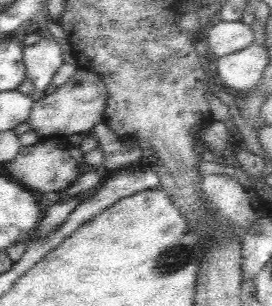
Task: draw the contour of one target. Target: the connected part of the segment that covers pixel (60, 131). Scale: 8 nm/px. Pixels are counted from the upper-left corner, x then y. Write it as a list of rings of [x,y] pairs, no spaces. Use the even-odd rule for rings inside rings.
[[[79,69],[77,72],[66,82],[57,87],[56,90],[42,98],[33,101],[32,109],[30,111],[30,117],[28,117],[28,123],[31,130],[34,130],[41,138],[50,135],[72,135],[73,133],[89,133],[92,134],[93,127],[102,122],[102,115],[104,115],[104,109],[107,101],[107,89],[105,83],[99,78],[97,73],[88,71],[86,69]],[[82,81],[94,81],[98,85],[98,91],[96,91],[96,97],[90,99],[90,101],[82,101],[74,95],[76,91],[76,83],[82,83]]]

